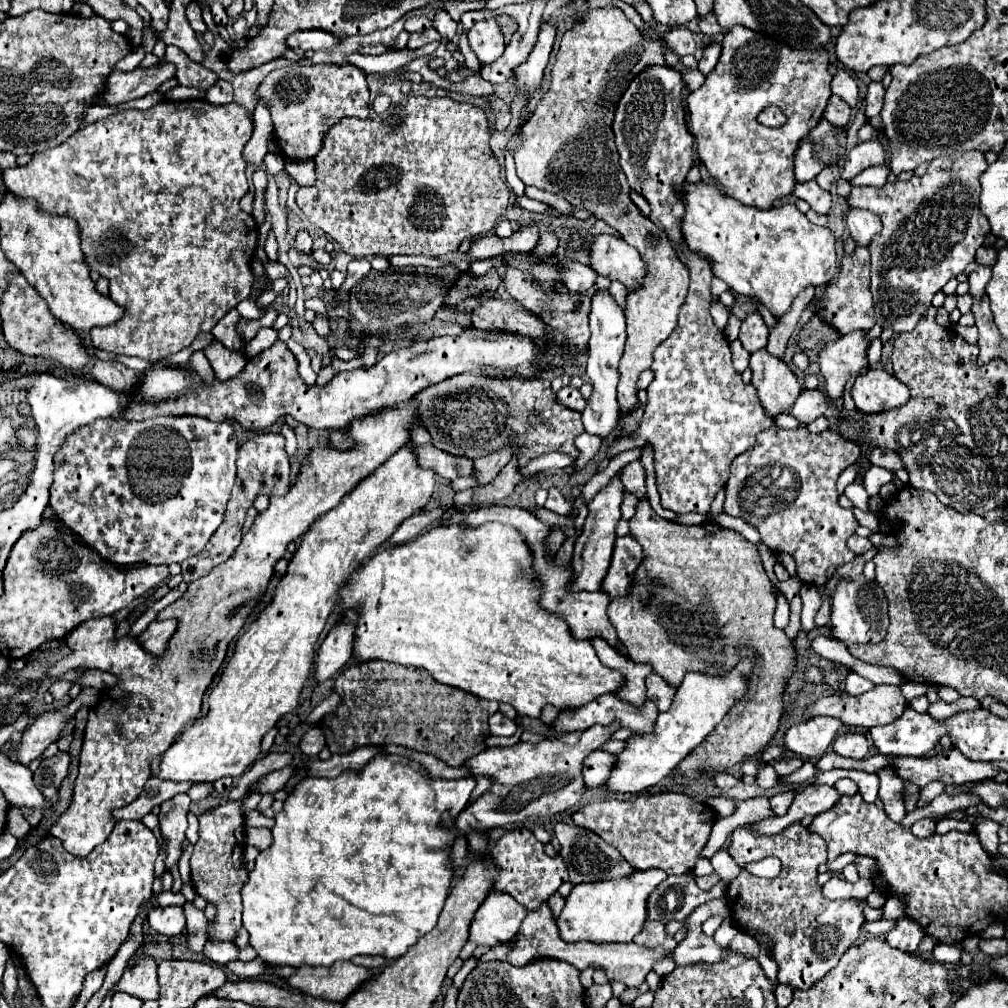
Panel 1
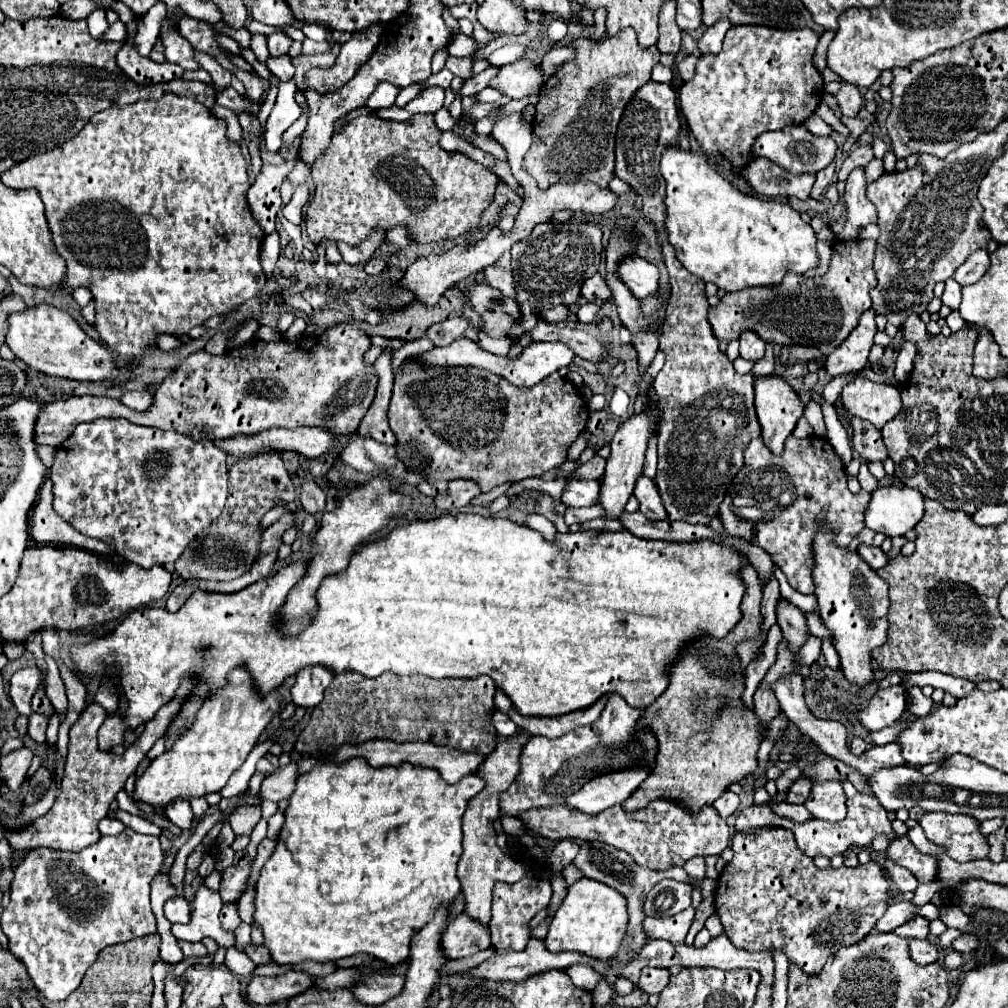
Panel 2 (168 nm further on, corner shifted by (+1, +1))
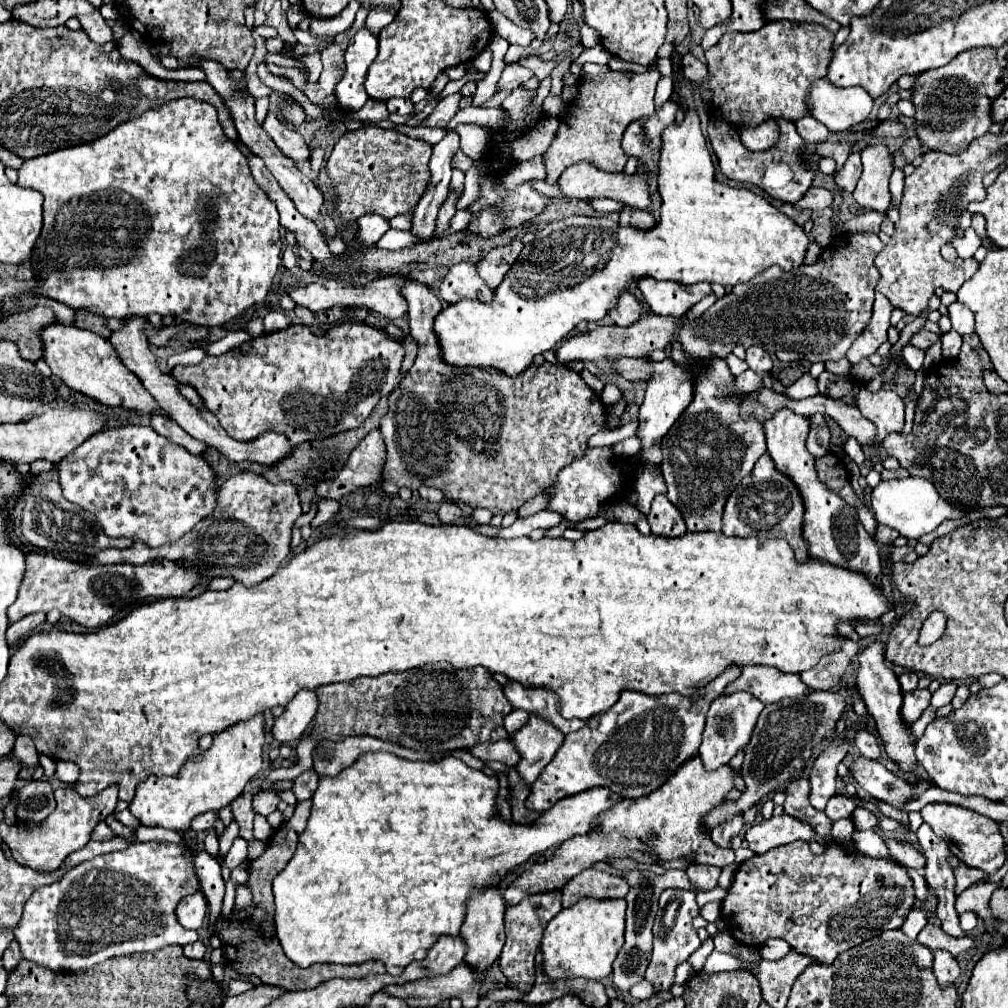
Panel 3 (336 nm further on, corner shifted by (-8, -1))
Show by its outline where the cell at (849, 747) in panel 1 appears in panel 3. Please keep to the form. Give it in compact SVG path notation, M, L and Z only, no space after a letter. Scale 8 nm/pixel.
M859 727L855 737L853 737L853 743L855 747L859 749L859 753L867 759L879 759L881 755L881 749L879 749L879 741L873 733L869 733L865 727Z

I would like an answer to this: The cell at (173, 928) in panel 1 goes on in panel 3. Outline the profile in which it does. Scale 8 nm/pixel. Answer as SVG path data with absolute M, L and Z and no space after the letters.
M201 891L183 897L177 905L177 919L187 929L199 929L207 915L207 899Z

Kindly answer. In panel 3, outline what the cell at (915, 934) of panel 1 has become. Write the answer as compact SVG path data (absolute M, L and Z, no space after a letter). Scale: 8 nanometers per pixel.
M935 951L935 961L933 961L933 971L937 975L937 981L941 987L947 987L949 983L955 983L959 977L959 965L953 955L947 955L947 951Z

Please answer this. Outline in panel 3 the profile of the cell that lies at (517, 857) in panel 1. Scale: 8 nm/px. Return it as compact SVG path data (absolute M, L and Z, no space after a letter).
M551 891L551 893L541 893L541 895L529 895L525 897L519 905L507 907L505 911L505 933L507 933L507 943L503 947L499 967L505 975L505 983L513 989L519 989L523 993L529 993L533 983L535 983L535 953L543 937L545 925L561 911L561 893Z

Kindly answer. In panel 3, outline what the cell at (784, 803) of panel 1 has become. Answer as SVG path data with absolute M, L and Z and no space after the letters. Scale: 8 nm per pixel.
M843 739L839 745L827 747L819 757L815 759L815 765L811 769L809 781L811 781L811 795L809 801L817 811L823 811L827 801L835 795L835 779L837 779L837 765L843 761L843 757L849 751L849 741Z

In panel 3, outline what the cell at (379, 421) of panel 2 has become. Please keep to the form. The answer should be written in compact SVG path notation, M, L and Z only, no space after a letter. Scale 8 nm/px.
M371 431L361 445L351 453L343 471L333 481L323 481L317 487L313 507L309 511L309 523L317 513L319 499L341 499L359 487L369 487L381 479L381 467L385 463L385 443L381 431Z

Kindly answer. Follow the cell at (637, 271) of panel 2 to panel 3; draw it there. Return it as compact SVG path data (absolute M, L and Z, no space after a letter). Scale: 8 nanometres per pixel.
M641 279L639 289L643 301L655 315L671 315L671 317L683 317L695 303L699 303L705 295L711 293L709 283L697 283L685 287L673 281L655 281L655 279Z

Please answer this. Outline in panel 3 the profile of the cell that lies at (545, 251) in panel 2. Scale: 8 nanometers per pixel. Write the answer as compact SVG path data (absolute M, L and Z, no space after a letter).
M687 111L681 125L671 123L665 131L661 131L659 193L663 199L661 219L651 229L619 227L615 235L615 221L609 221L607 217L599 219L577 215L553 221L537 231L533 243L523 247L517 263L501 281L501 287L493 291L491 303L461 299L435 317L433 331L445 363L455 367L493 367L509 377L517 377L533 363L535 355L555 349L577 323L601 321L607 311L617 305L621 293L633 281L643 277L659 281L669 279L681 285L707 281L733 287L737 283L747 283L771 265L779 265L783 271L789 271L803 263L805 249L809 245L803 227L795 225L761 195L715 181L711 153L701 133L697 111Z

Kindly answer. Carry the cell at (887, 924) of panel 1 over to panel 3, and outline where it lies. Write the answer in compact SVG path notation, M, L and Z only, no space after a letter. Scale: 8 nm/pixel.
M927 923L927 925L923 927L923 931L919 933L917 941L919 941L921 945L929 947L931 951L945 949L945 951L949 951L953 957L957 957L959 953L963 953L963 951L967 951L967 949L971 949L971 947L975 945L975 943L971 941L971 937L955 939L955 937L947 935L945 931L941 931L941 927L935 925L935 923Z

